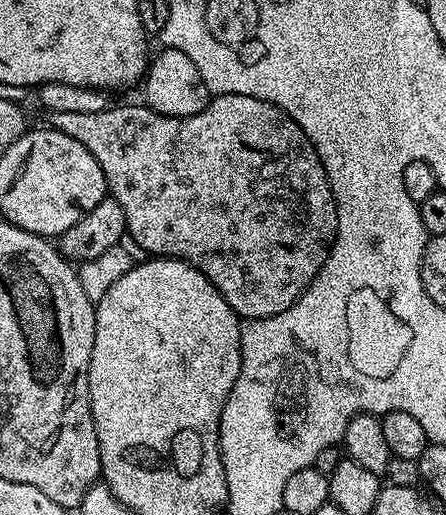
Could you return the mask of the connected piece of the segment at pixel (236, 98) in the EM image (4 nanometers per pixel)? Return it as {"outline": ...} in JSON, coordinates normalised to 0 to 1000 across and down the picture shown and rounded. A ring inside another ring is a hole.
{"outline":[[[484,184],[466,198],[451,219],[433,219],[424,227],[379,227],[352,219],[339,208],[258,208],[242,204],[226,219],[128,219],[105,216],[103,237],[137,258],[155,258],[164,274],[182,274],[209,305],[217,305],[217,320],[226,320],[226,336],[235,336],[240,369],[247,384],[271,398],[285,431],[283,454],[314,480],[330,487],[332,497],[363,499],[370,503],[410,503],[424,515],[433,515],[513,584],[513,592],[538,616],[538,621],[601,619],[621,608],[639,608],[675,577],[675,569],[711,538],[720,515],[742,489],[742,478],[751,472],[756,452],[756,406],[747,390],[742,355],[733,350],[729,328],[675,243],[657,235],[621,204],[603,196],[585,196],[576,188],[549,188],[547,184]]]}

